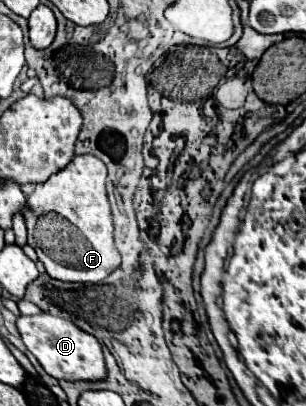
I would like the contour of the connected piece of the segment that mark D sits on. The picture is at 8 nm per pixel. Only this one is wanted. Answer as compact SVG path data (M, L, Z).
M39 313L33 317L19 317L17 329L19 329L21 339L27 345L27 349L35 355L35 359L41 363L41 367L55 379L97 381L97 379L105 377L107 371L105 371L105 361L103 361L99 341L93 335L81 331L71 321L53 317L49 313Z

